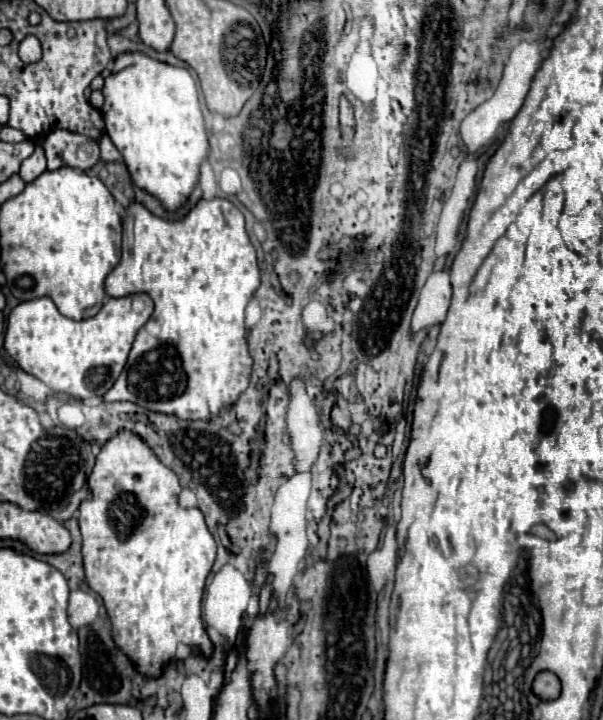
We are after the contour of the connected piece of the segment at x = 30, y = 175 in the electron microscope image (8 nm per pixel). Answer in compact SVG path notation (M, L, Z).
M36 146L34 154L28 156L28 158L22 162L20 176L22 176L24 182L32 182L32 180L38 178L44 170L46 170L46 156L44 156L44 150Z

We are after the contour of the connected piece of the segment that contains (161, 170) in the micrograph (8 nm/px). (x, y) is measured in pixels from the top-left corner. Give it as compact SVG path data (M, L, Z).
M124 52L114 58L112 74L104 78L102 94L104 94L102 118L106 130L116 148L120 150L134 184L160 198L166 210L176 210L178 206L182 206L198 180L200 164L206 160L210 150L198 102L198 90L192 74L182 66L170 66L142 52Z

